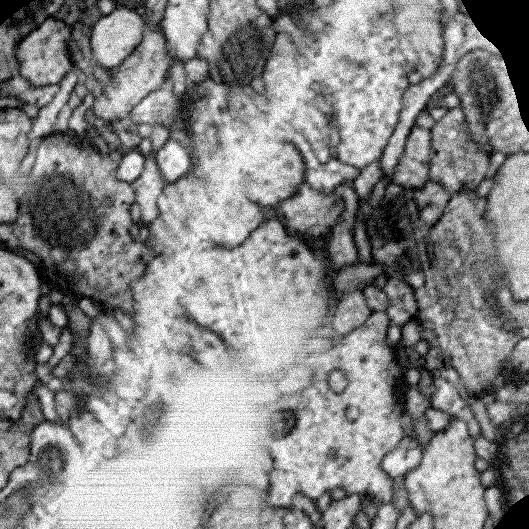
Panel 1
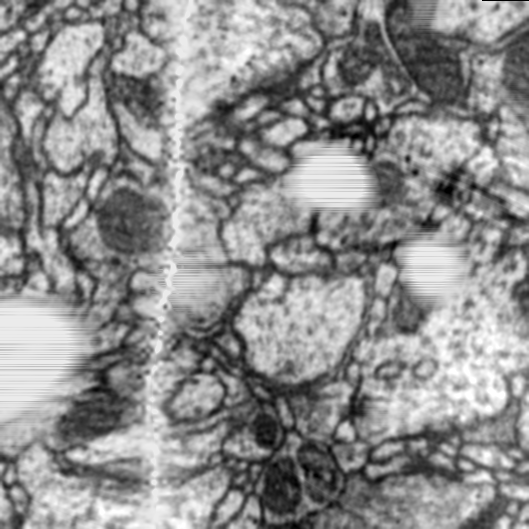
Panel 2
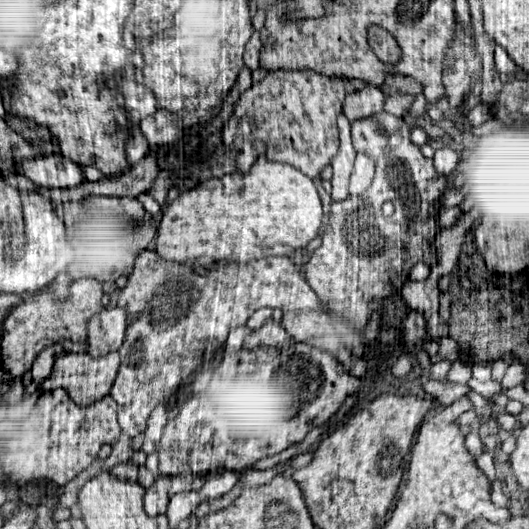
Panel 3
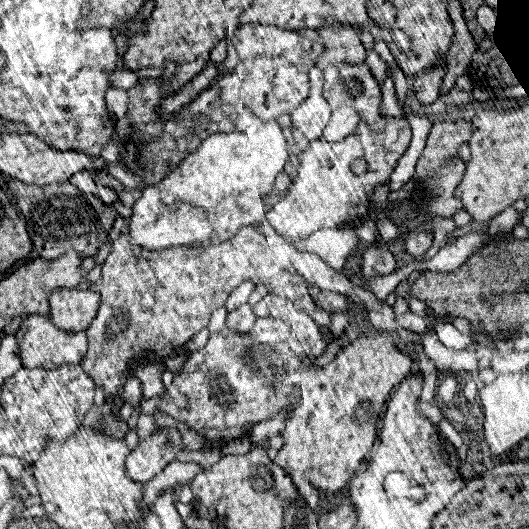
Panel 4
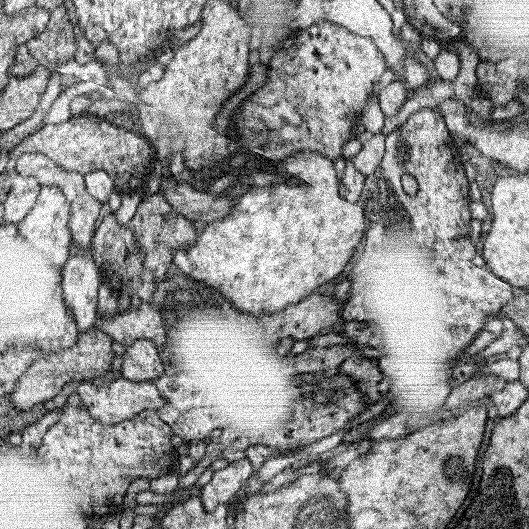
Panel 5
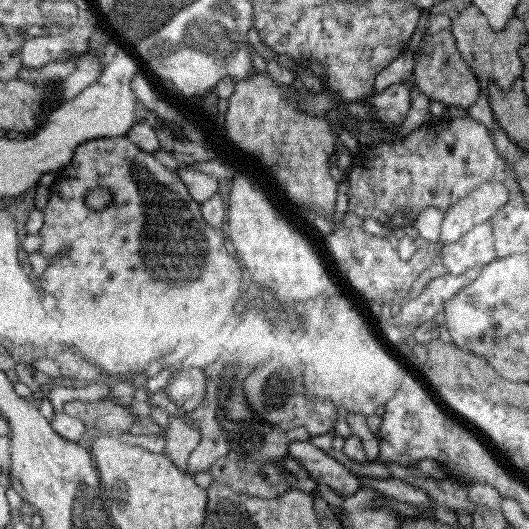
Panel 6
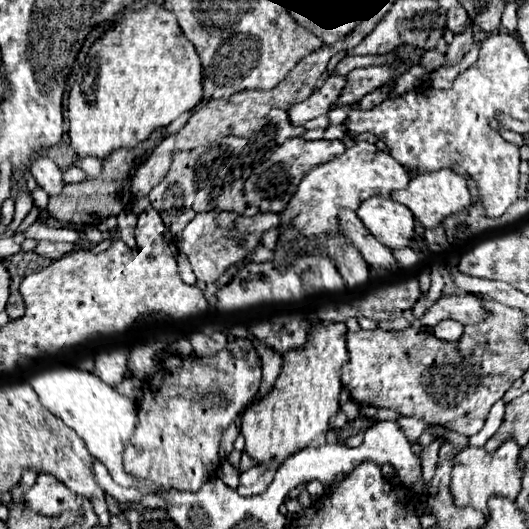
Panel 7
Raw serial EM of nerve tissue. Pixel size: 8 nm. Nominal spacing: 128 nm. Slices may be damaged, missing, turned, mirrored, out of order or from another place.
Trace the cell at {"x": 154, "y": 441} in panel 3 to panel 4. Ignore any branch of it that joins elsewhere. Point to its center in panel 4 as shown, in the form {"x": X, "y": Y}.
{"x": 133, "y": 392}

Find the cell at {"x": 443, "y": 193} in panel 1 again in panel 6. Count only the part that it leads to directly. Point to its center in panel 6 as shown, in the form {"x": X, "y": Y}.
{"x": 228, "y": 430}

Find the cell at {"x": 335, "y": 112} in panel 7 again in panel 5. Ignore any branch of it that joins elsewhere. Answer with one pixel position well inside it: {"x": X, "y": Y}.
{"x": 141, "y": 526}

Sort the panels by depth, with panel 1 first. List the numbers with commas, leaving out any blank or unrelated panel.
1, 2, 7, 6, 5, 3, 4

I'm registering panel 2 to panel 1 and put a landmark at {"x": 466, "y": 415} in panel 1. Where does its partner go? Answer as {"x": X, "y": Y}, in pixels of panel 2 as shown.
{"x": 506, "y": 473}

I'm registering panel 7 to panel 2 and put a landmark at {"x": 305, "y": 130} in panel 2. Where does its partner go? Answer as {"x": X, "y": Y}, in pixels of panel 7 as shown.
{"x": 286, "y": 466}

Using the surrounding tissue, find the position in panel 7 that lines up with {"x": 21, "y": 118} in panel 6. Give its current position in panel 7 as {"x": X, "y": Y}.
{"x": 8, "y": 408}

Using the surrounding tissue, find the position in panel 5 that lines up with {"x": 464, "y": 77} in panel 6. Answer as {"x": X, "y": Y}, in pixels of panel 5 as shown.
{"x": 66, "y": 85}

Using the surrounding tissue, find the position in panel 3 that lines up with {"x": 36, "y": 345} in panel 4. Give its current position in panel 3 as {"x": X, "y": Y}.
{"x": 70, "y": 362}

